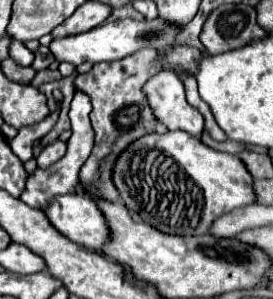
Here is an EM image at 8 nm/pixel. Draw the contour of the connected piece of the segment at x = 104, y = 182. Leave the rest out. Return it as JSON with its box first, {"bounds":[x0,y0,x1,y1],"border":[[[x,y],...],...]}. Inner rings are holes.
{"bounds":[76,46,200,202],"border":[[[176,46],[166,60],[160,60],[158,64],[152,64],[154,60],[154,50],[152,48],[142,48],[142,52],[134,52],[134,56],[126,56],[126,60],[114,60],[114,62],[102,62],[102,64],[94,64],[90,72],[86,74],[78,74],[76,76],[76,88],[84,90],[86,94],[90,94],[92,98],[92,112],[90,112],[90,122],[94,128],[94,148],[92,154],[88,156],[88,160],[82,164],[80,168],[80,184],[86,190],[86,196],[90,200],[110,200],[110,202],[118,202],[118,190],[114,188],[114,180],[112,180],[112,168],[120,156],[120,152],[124,152],[128,148],[128,144],[132,144],[134,140],[150,134],[150,132],[158,132],[164,134],[166,126],[156,122],[146,96],[142,94],[142,84],[158,70],[158,68],[170,68],[174,72],[196,72],[198,70],[198,62],[200,62],[200,52],[196,48],[188,48],[188,46]]]}

